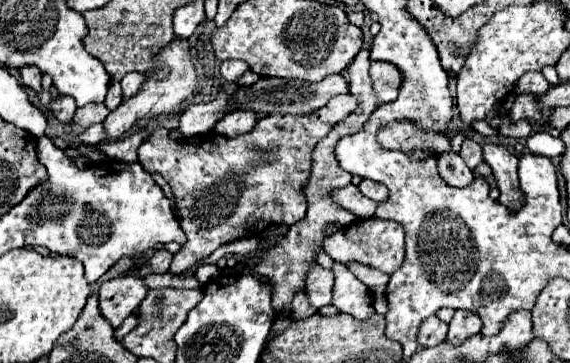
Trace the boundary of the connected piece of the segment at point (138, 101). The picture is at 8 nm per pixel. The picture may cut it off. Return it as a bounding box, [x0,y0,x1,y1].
[103,40,197,140]

